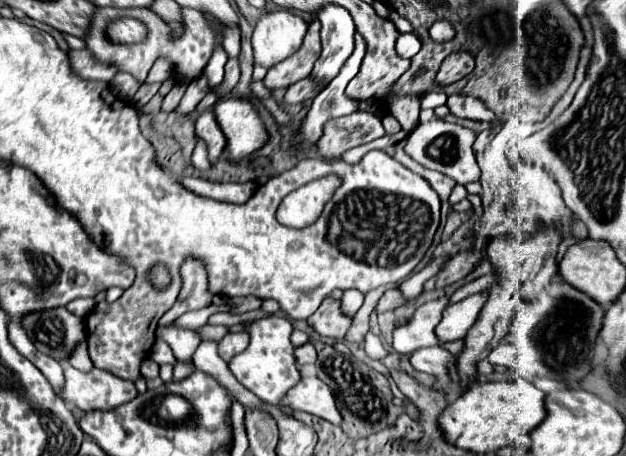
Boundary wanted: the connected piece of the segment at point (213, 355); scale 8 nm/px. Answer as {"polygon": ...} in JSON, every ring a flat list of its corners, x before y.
{"polygon":[[203,341,193,355,193,363,195,363,195,369,201,369,201,371,213,375,221,385,225,385,231,399,239,399,245,409,251,409,251,407,267,409,267,403,257,399,245,387,241,387,241,383,233,377,233,373,227,367,227,361,223,361,217,353,217,341]]}

